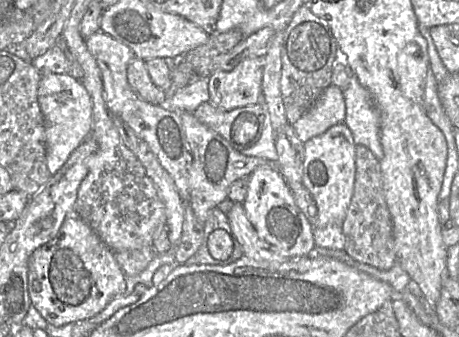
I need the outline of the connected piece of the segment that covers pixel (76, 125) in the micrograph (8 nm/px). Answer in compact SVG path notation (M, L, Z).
M42 74L38 88L38 102L46 129L46 158L50 174L56 174L72 152L93 130L93 105L82 82L71 74Z

